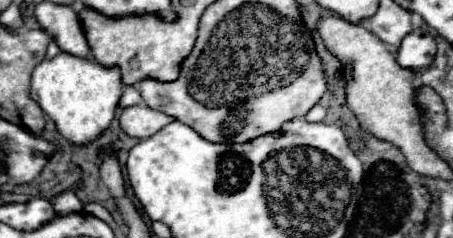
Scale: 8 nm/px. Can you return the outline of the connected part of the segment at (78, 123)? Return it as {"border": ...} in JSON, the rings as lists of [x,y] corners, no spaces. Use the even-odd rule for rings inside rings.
{"border":[[[60,52],[52,60],[40,62],[32,72],[30,98],[48,114],[64,140],[74,146],[86,146],[110,126],[122,96],[122,88],[124,84],[118,68],[104,68],[96,60]]]}

